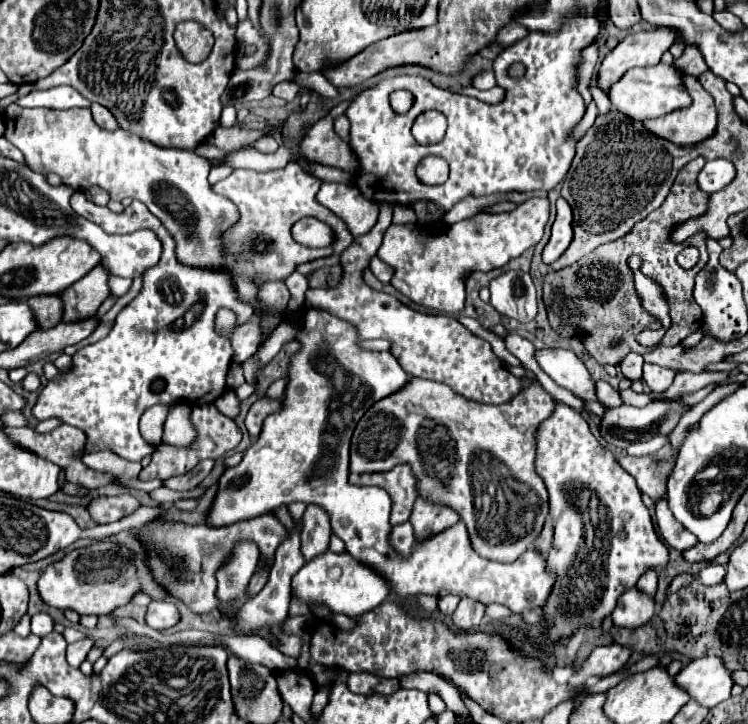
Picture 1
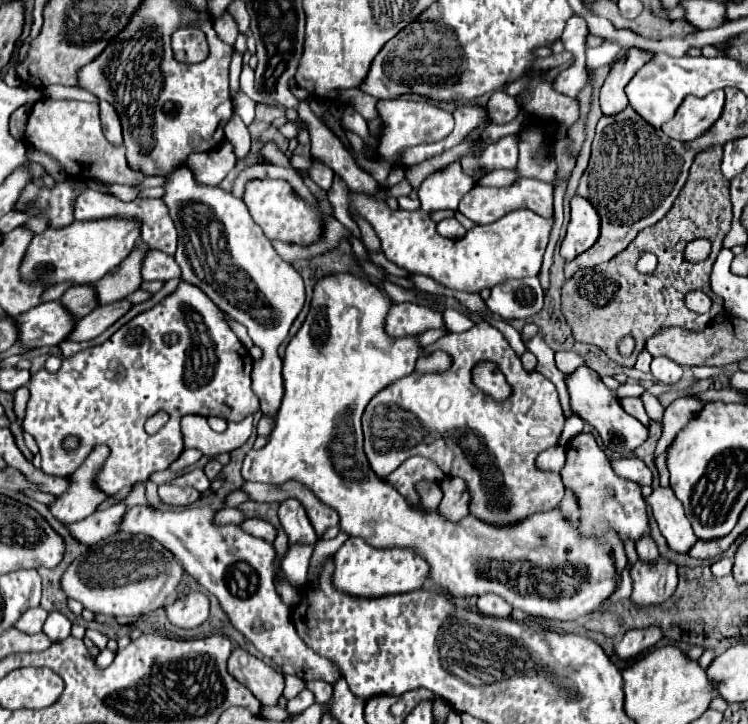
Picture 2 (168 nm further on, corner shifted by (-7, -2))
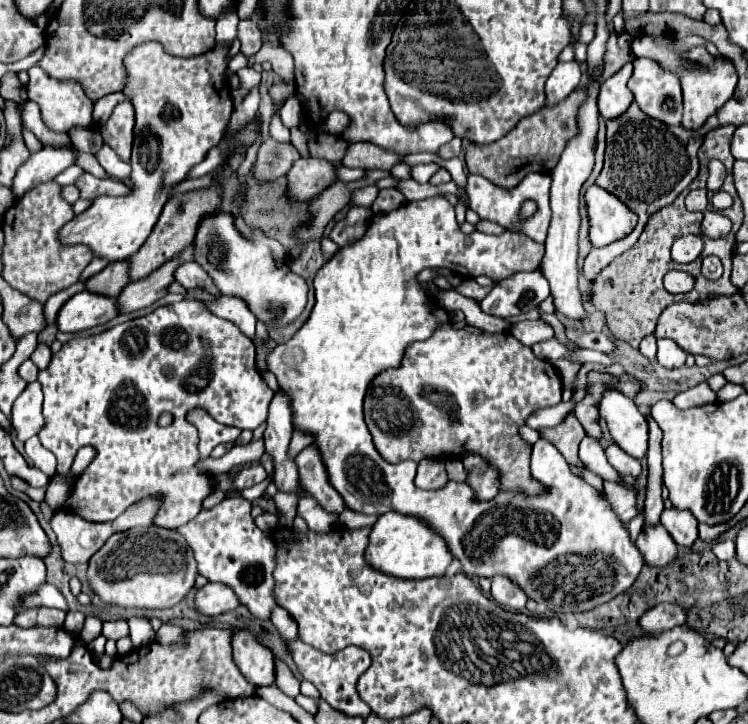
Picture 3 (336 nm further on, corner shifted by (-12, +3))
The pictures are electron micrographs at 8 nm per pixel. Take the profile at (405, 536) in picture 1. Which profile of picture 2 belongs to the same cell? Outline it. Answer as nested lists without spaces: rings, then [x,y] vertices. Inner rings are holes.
[[[421,481],[417,485],[417,493],[419,493],[419,499],[421,499],[421,505],[427,509],[427,511],[435,511],[435,507],[441,503],[441,487],[439,483],[429,483],[429,481]]]

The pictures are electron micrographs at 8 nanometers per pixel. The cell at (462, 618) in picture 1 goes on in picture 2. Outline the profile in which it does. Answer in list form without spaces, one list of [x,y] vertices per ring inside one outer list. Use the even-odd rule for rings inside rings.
[[[493,593],[479,597],[477,609],[483,615],[491,615],[491,617],[511,617],[511,611],[513,611],[513,607],[503,597],[493,595]]]

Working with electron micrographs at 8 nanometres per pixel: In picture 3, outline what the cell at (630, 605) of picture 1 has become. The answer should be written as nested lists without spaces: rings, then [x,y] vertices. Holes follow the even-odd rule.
[[[662,524],[644,526],[642,534],[636,540],[636,548],[642,554],[644,564],[652,566],[652,568],[668,566],[678,556],[678,546]]]

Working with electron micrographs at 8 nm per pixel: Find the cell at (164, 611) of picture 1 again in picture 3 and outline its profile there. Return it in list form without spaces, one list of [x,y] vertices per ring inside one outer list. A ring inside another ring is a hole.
[[[206,584],[198,588],[194,596],[194,606],[202,616],[218,616],[222,612],[234,610],[238,606],[236,594],[222,584]]]

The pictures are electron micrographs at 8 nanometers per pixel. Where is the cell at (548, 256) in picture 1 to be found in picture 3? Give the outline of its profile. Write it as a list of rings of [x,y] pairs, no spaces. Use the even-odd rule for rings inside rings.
[[[590,186],[584,194],[588,214],[588,240],[594,248],[612,244],[624,238],[636,226],[636,214],[632,214],[614,194],[604,188]]]

